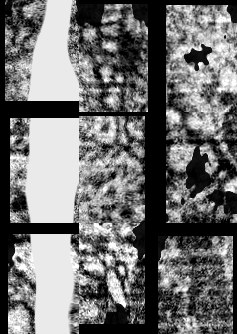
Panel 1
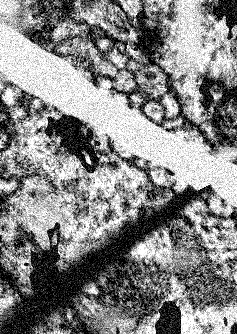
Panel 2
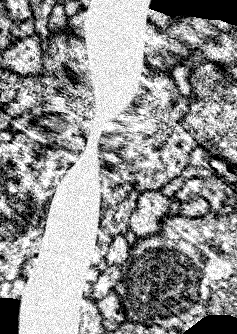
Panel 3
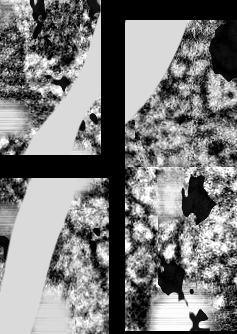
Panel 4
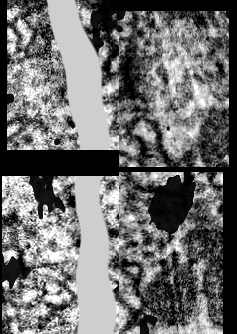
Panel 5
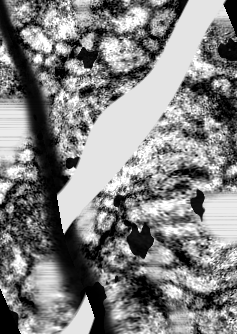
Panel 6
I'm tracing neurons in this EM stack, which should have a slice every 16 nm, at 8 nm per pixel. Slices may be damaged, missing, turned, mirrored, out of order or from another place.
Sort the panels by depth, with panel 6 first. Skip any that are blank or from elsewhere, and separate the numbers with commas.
6, 2, 4, 1, 3, 5

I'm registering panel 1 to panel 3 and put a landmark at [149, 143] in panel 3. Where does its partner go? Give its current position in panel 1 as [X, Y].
[93, 194]

